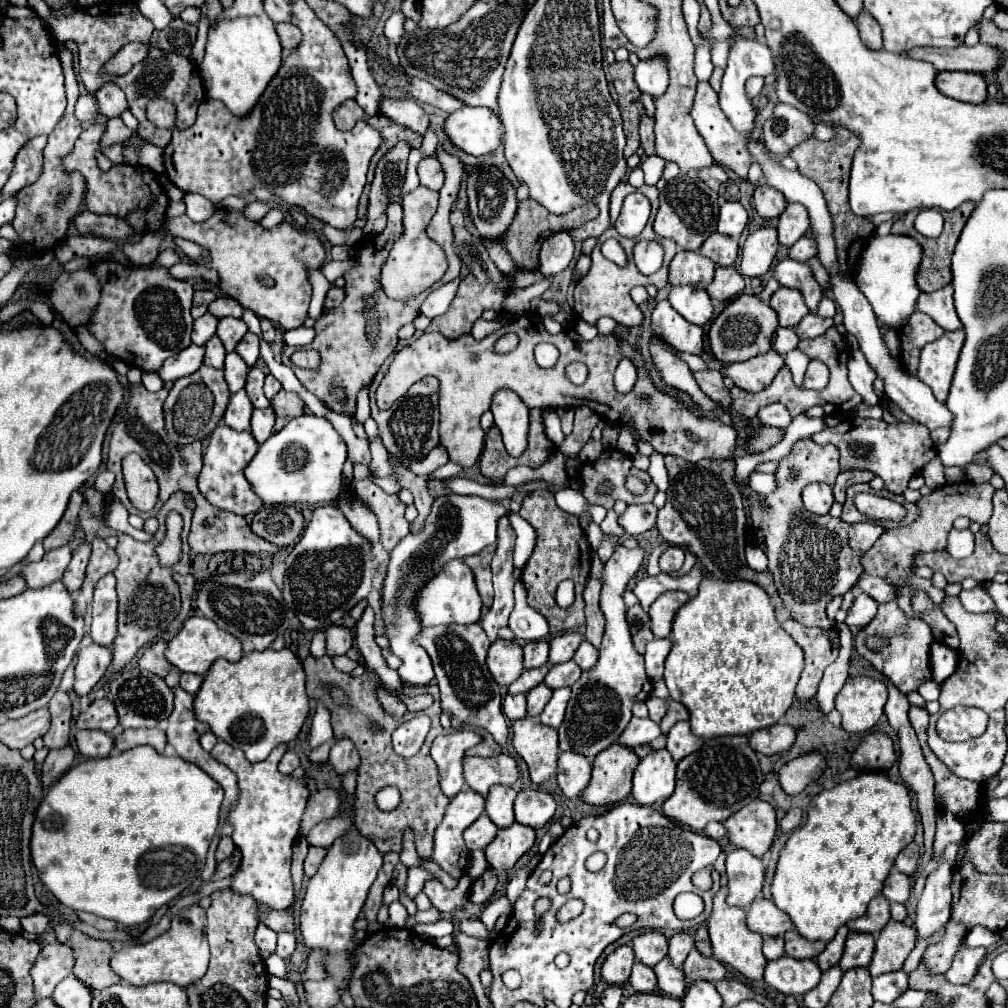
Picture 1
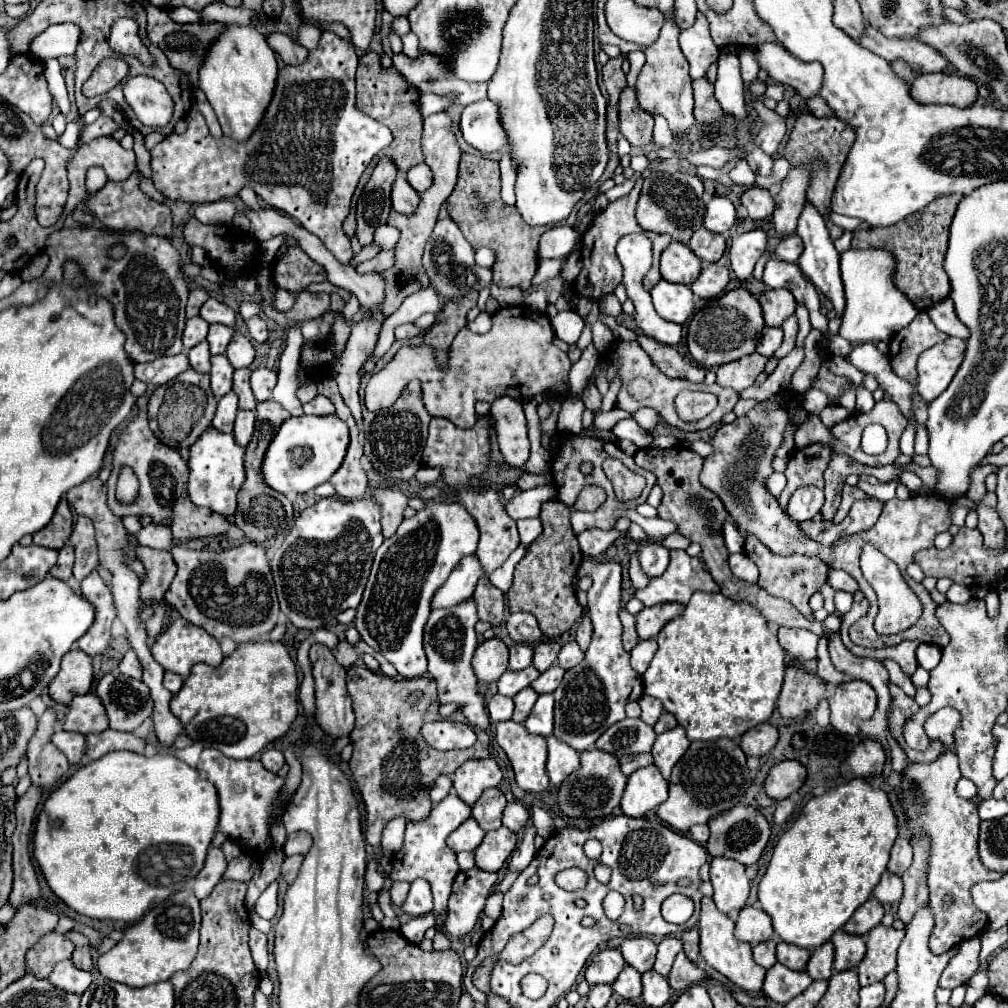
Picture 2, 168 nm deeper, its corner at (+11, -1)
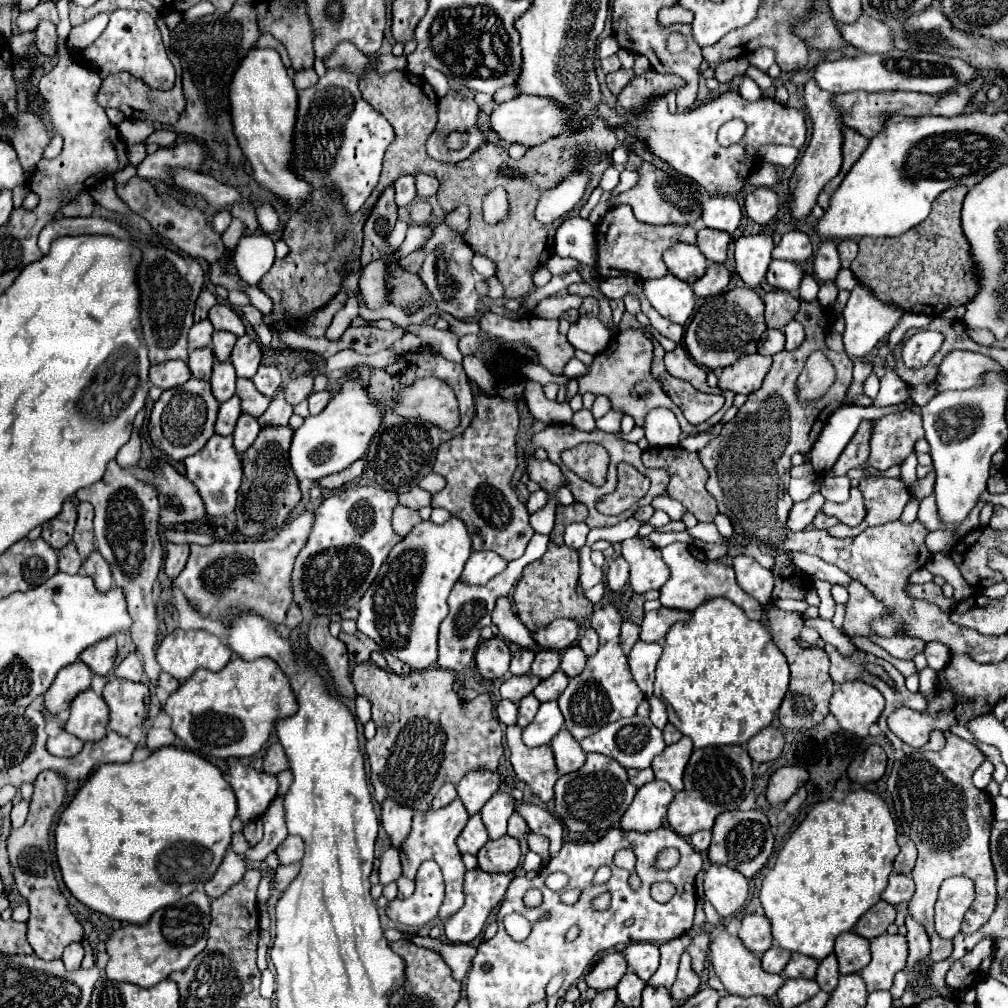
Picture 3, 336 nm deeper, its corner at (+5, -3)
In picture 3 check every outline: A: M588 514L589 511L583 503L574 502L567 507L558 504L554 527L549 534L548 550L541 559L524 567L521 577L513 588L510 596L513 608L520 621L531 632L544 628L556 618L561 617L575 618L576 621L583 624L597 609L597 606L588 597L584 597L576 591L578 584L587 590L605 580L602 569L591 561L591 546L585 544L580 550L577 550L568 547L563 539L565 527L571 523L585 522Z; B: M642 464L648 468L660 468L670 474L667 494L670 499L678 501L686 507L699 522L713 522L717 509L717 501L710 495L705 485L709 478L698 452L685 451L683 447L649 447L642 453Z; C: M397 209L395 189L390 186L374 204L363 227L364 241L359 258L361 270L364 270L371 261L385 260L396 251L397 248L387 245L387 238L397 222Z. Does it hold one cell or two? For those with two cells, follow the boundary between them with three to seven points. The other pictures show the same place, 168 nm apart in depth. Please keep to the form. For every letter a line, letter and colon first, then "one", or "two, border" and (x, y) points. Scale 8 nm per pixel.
A: two, border (578, 550), (578, 567), (579, 583)
B: one
C: one

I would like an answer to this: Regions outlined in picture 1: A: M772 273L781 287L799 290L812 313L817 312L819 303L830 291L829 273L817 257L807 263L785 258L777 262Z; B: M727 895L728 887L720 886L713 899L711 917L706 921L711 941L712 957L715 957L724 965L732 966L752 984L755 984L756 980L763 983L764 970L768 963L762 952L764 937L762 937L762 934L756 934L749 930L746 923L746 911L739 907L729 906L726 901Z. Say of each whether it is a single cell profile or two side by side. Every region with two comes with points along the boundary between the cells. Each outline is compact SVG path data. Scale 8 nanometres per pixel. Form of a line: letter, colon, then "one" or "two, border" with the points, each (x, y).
A: two, border (807, 263), (814, 279), (828, 292)
B: one

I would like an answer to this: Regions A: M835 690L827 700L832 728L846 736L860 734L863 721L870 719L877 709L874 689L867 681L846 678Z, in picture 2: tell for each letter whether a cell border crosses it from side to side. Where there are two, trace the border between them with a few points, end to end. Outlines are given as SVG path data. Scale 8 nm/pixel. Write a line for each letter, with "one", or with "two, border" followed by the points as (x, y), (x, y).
A: one

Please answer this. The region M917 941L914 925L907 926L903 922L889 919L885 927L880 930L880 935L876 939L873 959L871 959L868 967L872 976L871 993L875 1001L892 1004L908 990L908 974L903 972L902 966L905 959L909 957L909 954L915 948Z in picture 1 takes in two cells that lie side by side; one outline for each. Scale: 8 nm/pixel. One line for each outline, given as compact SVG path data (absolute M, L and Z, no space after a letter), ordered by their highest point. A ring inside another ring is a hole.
M889 919L877 936L873 959L868 970L872 977L902 970L905 959L916 946L916 931L913 926Z
M903 969L872 977L871 993L877 1002L892 1004L908 988L908 974L905 974Z

